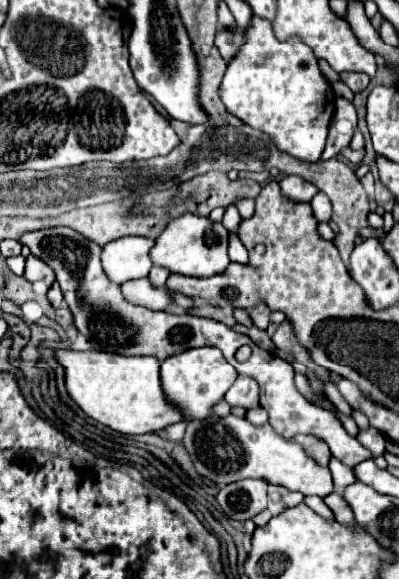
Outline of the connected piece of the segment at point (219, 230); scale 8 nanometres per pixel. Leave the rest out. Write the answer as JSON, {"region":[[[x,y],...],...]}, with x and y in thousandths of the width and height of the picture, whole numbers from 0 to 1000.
{"region":[[[459,368],[444,378],[434,378],[419,389],[419,396],[388,413],[378,447],[388,458],[419,461],[449,475],[524,478],[564,468],[564,461],[579,454],[569,427],[574,427],[574,399],[554,385],[529,385],[519,375],[499,375],[489,368]]]}

